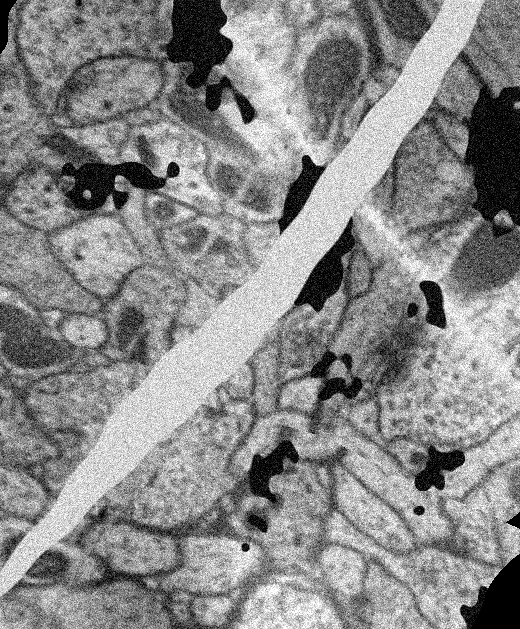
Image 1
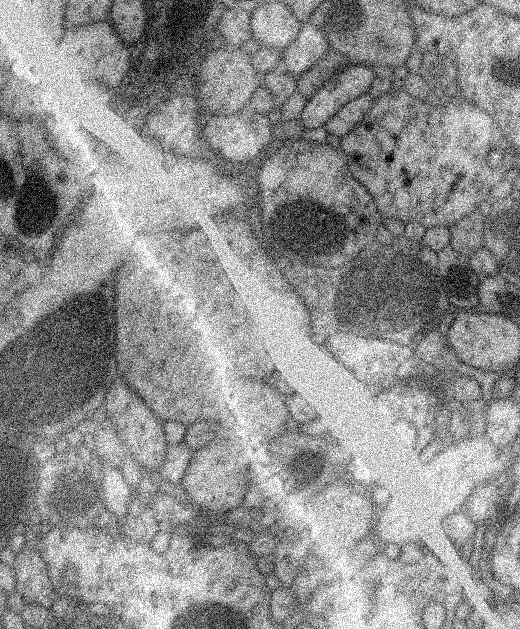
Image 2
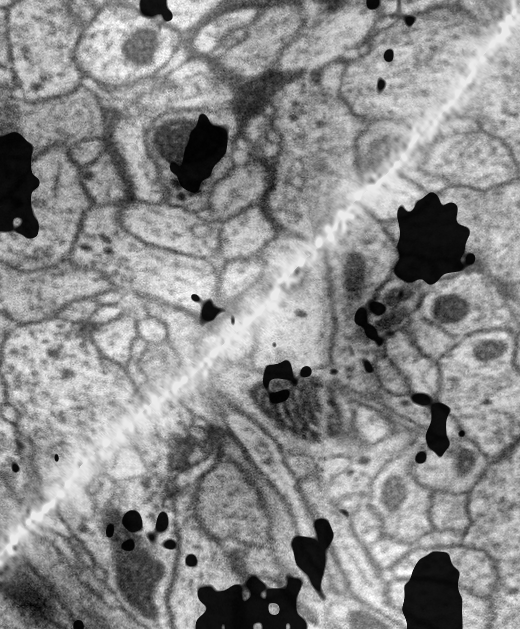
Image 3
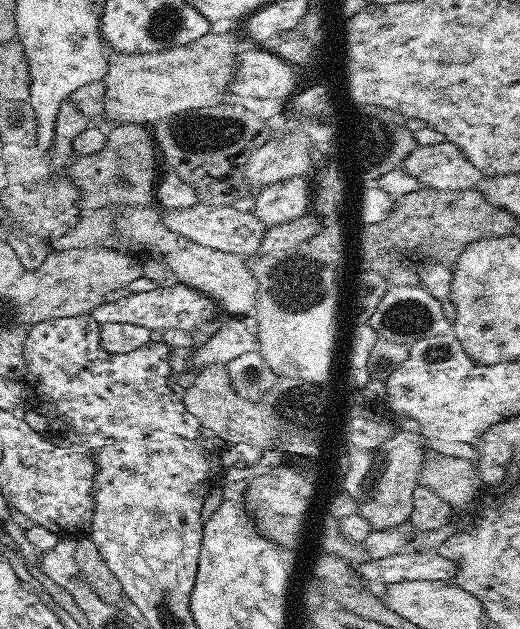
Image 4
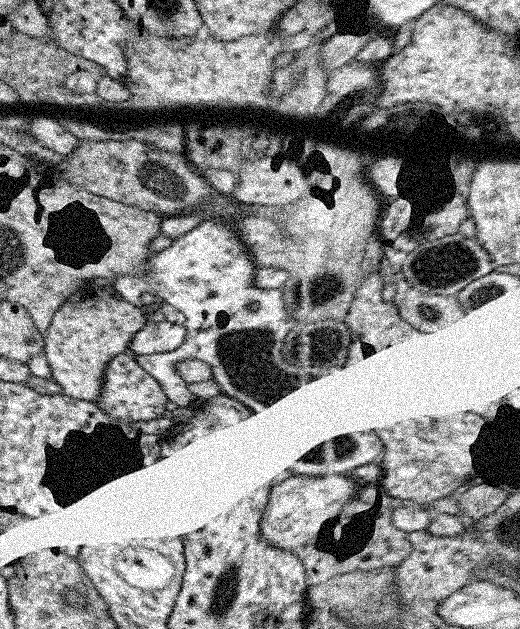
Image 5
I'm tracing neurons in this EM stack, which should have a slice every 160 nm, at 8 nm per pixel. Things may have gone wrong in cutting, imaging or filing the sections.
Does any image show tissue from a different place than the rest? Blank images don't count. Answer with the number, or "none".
2

